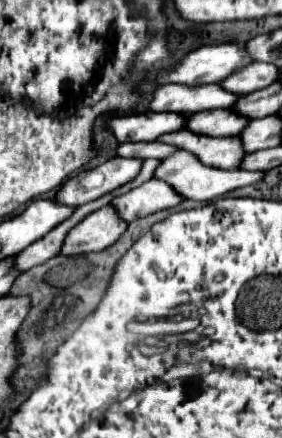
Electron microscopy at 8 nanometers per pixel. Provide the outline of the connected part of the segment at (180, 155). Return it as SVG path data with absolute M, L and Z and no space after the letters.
M176 150L174 156L166 156L160 166L154 172L156 180L164 180L170 188L174 188L176 194L180 194L182 198L188 200L200 200L200 202L210 202L220 198L222 194L242 188L242 186L250 186L258 180L262 180L264 172L246 172L246 170L218 170L218 168L208 168L204 166L196 156L192 156L190 152L184 150Z

